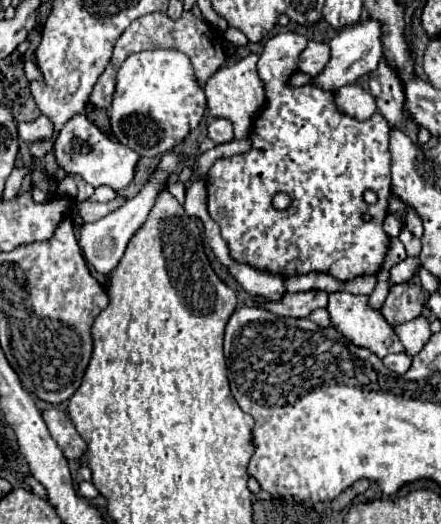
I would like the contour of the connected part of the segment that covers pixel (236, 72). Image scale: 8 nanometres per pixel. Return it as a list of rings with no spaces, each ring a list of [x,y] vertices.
[[[251,53],[247,58],[231,64],[231,66],[223,66],[221,70],[217,70],[209,78],[209,82],[205,86],[207,106],[209,106],[211,114],[217,118],[227,118],[233,122],[235,140],[241,140],[249,134],[253,114],[257,112],[257,106],[265,100],[265,88],[263,88],[263,82],[259,78],[259,72],[257,72],[257,60],[259,60],[259,55]]]

